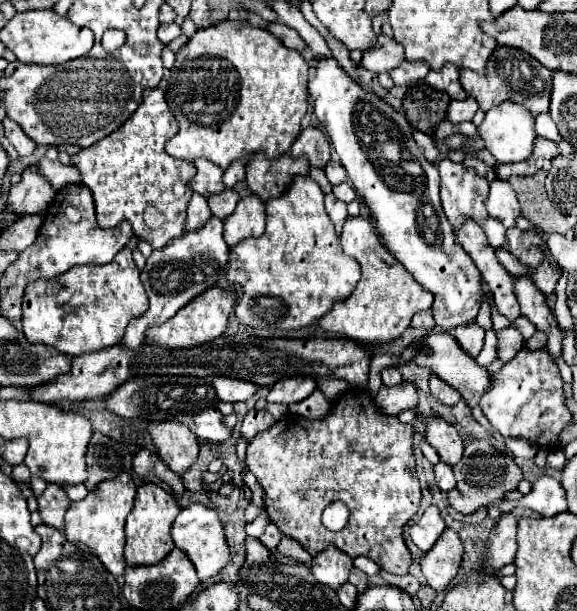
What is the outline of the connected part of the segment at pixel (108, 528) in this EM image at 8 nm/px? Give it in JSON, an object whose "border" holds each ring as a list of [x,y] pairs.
{"border":[[[121,473],[113,481],[103,481],[85,499],[71,503],[71,507],[67,509],[67,515],[65,515],[67,539],[73,545],[83,547],[83,549],[91,551],[95,557],[99,557],[99,561],[105,565],[105,569],[113,577],[123,575],[123,571],[127,567],[125,555],[123,555],[123,547],[125,547],[123,525],[125,525],[125,517],[129,515],[129,511],[133,507],[133,499],[135,499],[135,483],[131,481],[131,477],[127,473]]]}

